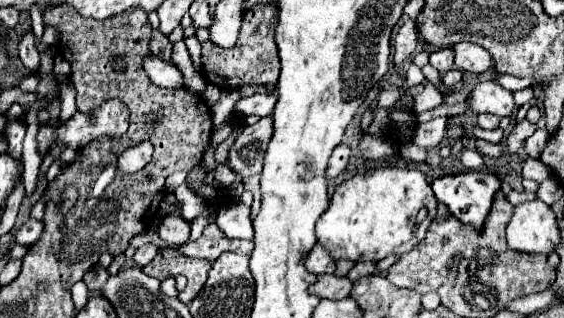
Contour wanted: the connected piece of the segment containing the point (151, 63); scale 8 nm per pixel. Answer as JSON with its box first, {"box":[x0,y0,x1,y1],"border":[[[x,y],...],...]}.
{"box":[143,55,181,87],"border":[[[147,55],[143,67],[145,67],[145,73],[149,75],[149,79],[155,85],[161,85],[161,87],[181,85],[181,71],[177,67],[165,63],[163,59],[155,57],[155,55]]]}

